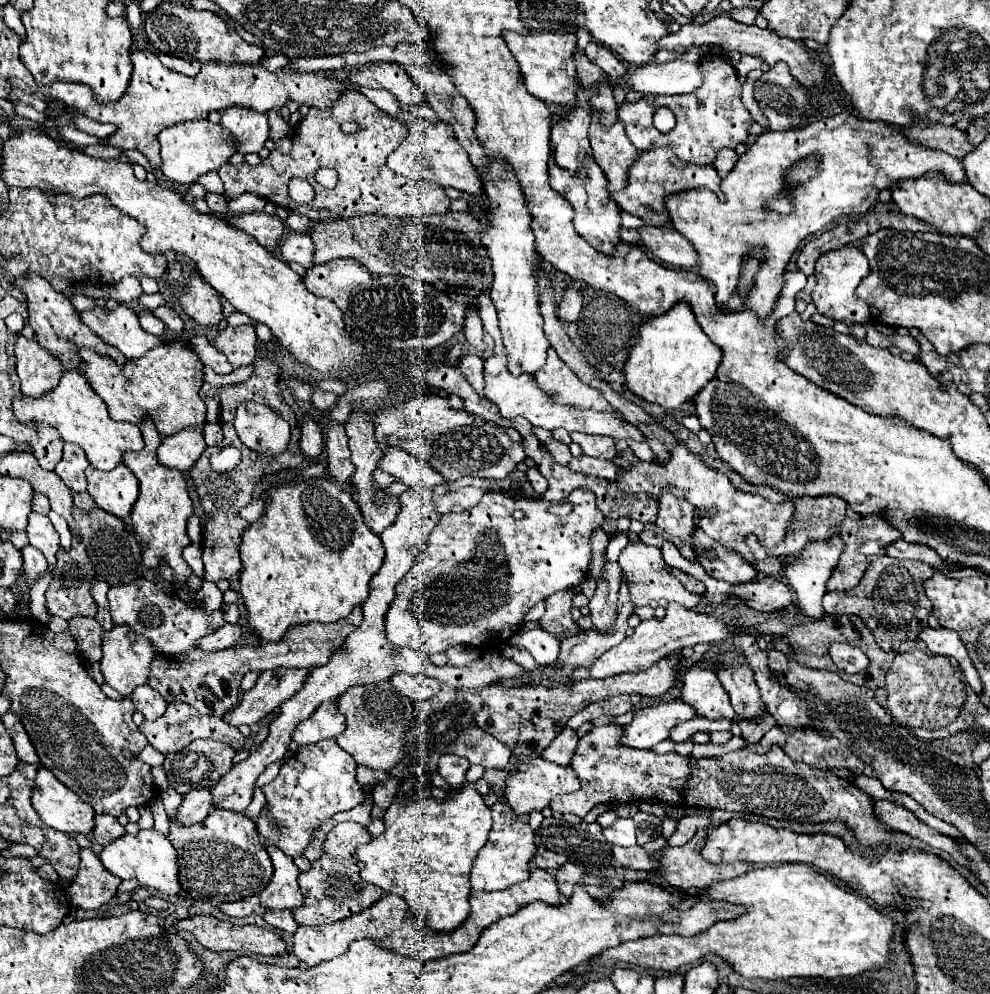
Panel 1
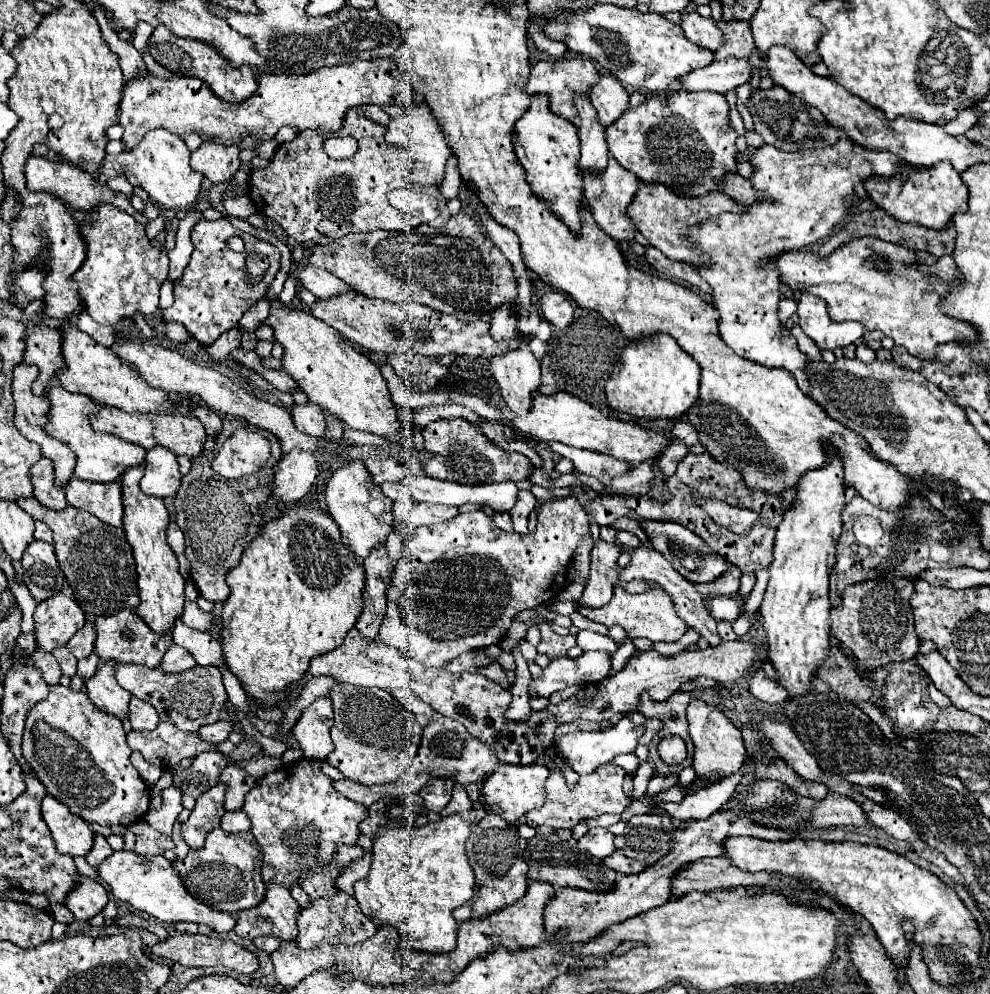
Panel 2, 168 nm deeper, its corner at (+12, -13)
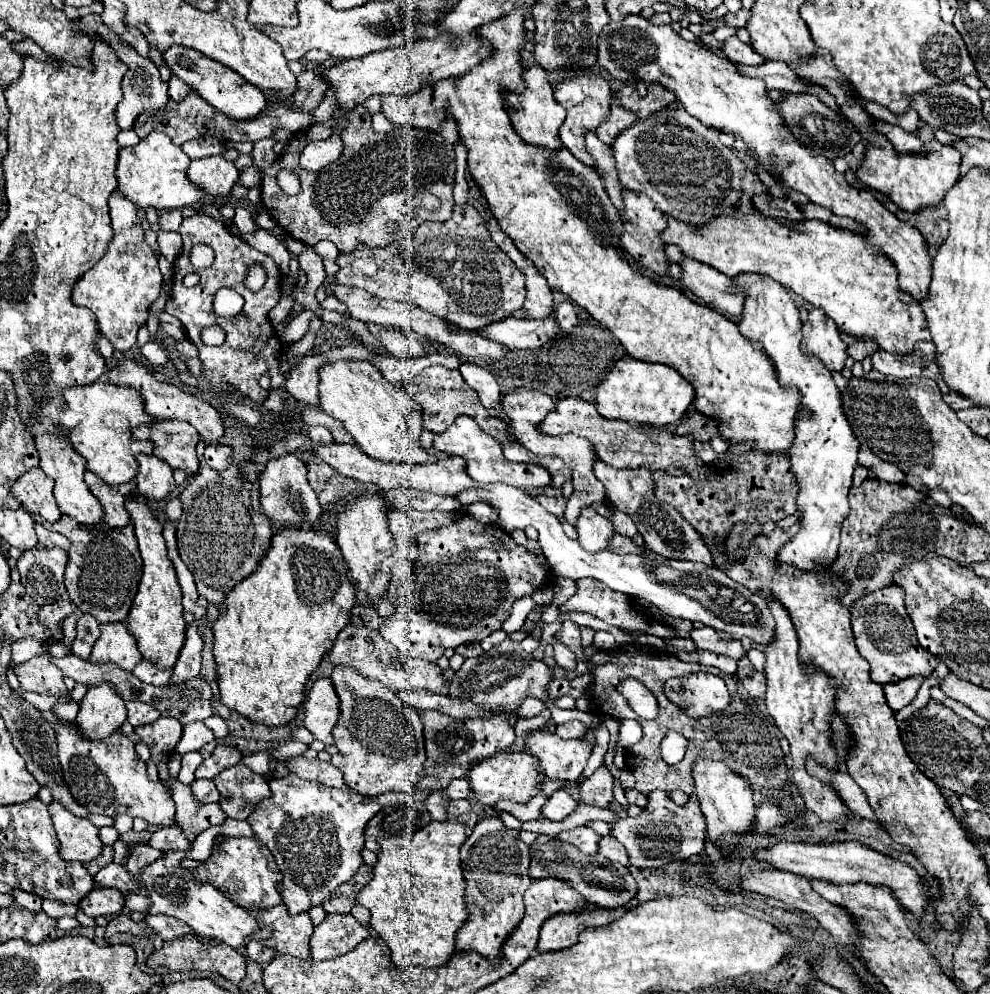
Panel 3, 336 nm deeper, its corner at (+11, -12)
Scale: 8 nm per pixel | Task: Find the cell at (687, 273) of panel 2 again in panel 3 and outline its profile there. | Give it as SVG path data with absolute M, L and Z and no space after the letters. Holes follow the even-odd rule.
M685 257L681 263L681 283L693 291L709 307L721 309L725 315L741 315L745 293L729 285L729 277L713 267Z

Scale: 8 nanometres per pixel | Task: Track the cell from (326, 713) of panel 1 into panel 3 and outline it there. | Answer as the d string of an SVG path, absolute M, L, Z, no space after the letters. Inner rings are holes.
M317 679L305 703L305 727L313 737L325 745L333 743L331 729L339 719L339 699L333 691L331 679Z

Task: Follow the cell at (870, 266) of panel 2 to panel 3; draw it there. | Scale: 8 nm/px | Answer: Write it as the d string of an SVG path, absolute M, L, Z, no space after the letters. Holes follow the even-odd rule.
M735 207L735 215L719 215L703 225L687 225L667 215L667 227L665 231L661 231L661 239L667 245L677 245L687 257L707 263L729 277L739 273L761 273L773 277L785 289L797 293L813 307L825 309L825 313L837 323L841 331L857 337L873 337L885 351L905 355L915 347L917 341L931 341L931 331L925 321L921 303L899 287L897 267L893 265L893 261L885 253L865 247L867 239L861 233L831 227L821 221L807 221L807 229L803 233L793 227L781 225L777 219L771 219L761 211L743 213Z

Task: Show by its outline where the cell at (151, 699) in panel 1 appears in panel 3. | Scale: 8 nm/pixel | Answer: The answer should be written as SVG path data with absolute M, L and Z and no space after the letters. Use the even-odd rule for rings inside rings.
M127 701L127 715L129 715L127 721L133 727L153 723L161 717L161 713L155 707L149 707L147 703L141 703L141 701Z

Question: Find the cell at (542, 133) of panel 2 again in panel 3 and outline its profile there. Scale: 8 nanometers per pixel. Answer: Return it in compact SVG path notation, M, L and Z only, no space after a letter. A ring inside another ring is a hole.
M531 67L523 71L523 79L527 83L527 89L519 95L511 93L505 95L505 109L511 117L513 129L515 133L529 145L541 147L541 149L551 149L551 151L559 151L563 149L563 143L559 139L559 127L565 119L565 109L561 107L561 103L553 97L553 89L547 81L547 73L541 67Z

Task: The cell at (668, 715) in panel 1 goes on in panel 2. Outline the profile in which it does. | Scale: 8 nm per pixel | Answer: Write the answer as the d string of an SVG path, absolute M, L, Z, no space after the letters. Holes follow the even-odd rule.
M622 718L616 726L610 726L606 730L574 732L574 734L566 734L566 736L558 736L554 742L554 756L562 758L574 772L590 774L598 766L610 762L614 756L632 752L638 746L638 738L642 736L642 732L644 732L644 726L636 726L636 724L632 724L632 720Z

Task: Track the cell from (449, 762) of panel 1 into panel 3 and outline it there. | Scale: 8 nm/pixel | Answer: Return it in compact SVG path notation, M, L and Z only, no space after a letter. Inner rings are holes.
M431 791L429 797L425 799L425 807L435 821L447 819L447 805L449 805L449 795L445 791Z

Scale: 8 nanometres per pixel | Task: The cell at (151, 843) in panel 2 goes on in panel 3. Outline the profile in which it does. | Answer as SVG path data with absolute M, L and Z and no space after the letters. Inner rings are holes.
M135 845L133 847L133 851L131 851L131 855L129 855L129 859L127 859L127 865L125 867L129 867L129 871L131 873L137 873L137 871L141 871L141 867L147 867L149 863L153 863L155 859L159 859L163 853L159 851L159 849L153 849L151 845Z

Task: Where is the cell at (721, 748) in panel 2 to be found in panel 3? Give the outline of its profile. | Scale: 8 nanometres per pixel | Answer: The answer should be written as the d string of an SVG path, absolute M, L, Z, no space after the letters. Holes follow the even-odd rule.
M705 757L695 759L691 775L693 775L693 785L695 785L695 795L707 819L707 839L709 841L715 841L721 835L745 833L751 827L757 801L755 801L751 783L743 775L735 773L727 763L709 761Z

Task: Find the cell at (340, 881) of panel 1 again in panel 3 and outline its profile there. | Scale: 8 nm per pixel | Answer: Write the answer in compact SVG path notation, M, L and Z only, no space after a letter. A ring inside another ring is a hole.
M327 915L311 935L313 959L335 959L371 935L353 915Z

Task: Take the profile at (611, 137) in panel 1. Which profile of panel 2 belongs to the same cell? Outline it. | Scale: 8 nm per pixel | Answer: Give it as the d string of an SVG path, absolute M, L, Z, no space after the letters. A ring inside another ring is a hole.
M614 158L608 160L608 166L602 174L598 174L598 176L586 174L584 176L582 190L584 190L584 196L588 198L588 206L594 214L594 220L616 242L626 242L626 244L636 242L636 226L632 224L632 220L626 214L628 206L632 204L632 200L636 196L636 188L638 188L638 178L632 172L624 170Z

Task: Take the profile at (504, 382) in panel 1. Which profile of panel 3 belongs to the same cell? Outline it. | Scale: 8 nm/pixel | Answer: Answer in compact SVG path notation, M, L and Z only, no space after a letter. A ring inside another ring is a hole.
M565 397L559 399L555 405L555 411L551 411L545 421L539 425L539 429L547 435L565 435L573 433L579 437L585 437L599 459L603 459L607 465L625 469L625 467L647 467L651 471L655 469L667 469L667 467L679 467L685 469L689 475L703 479L707 465L697 457L693 451L693 437L691 435L673 435L667 429L657 427L641 427L625 423L623 419L605 419L599 415L595 405L587 403L579 397Z

